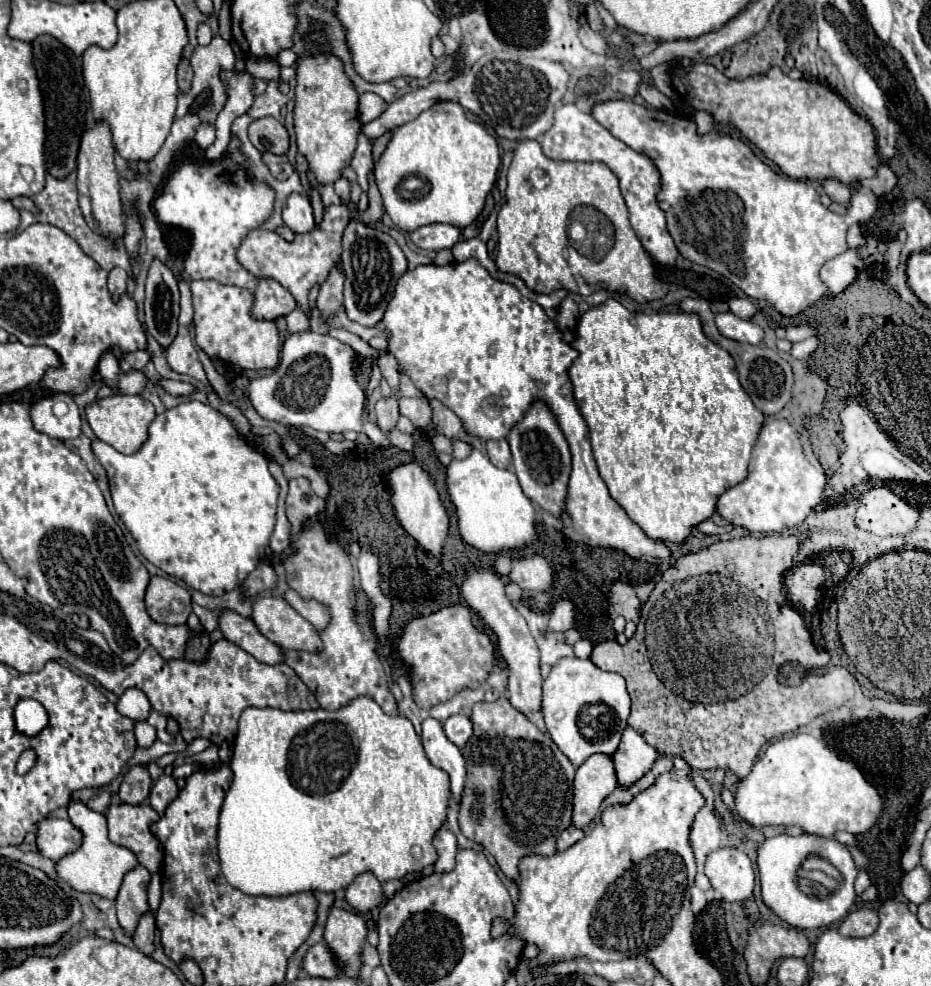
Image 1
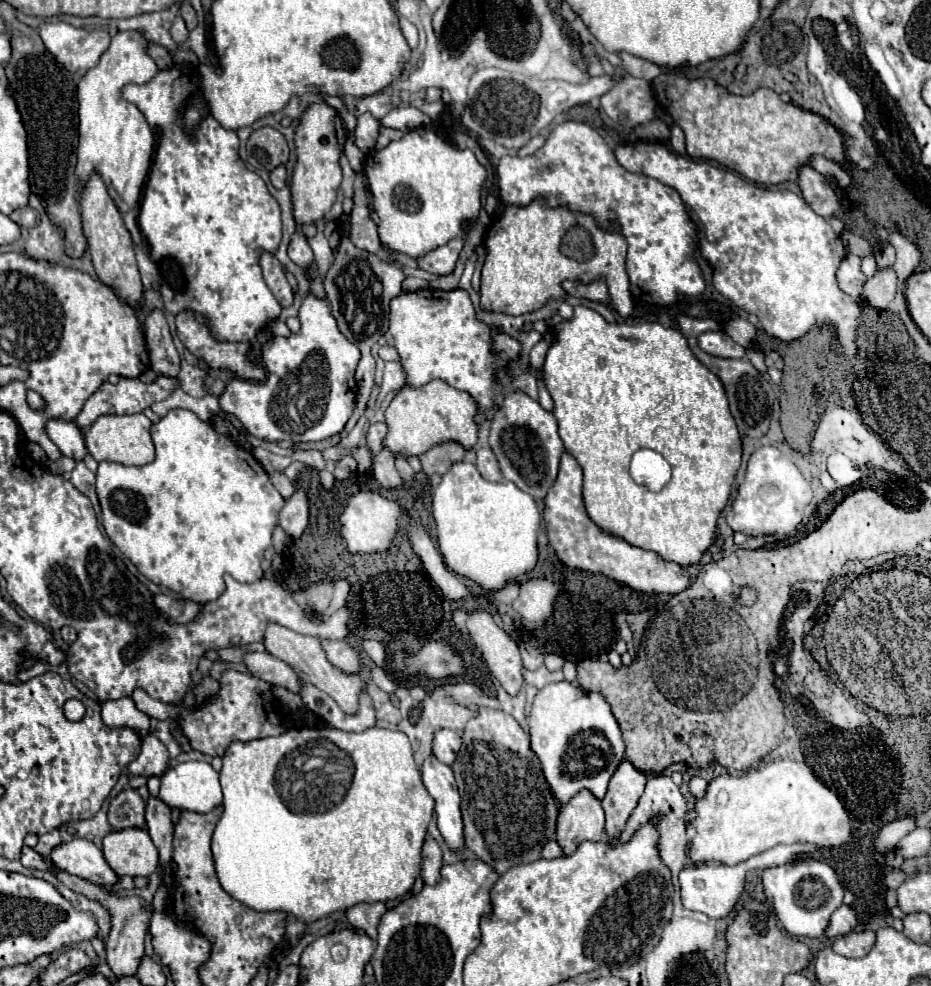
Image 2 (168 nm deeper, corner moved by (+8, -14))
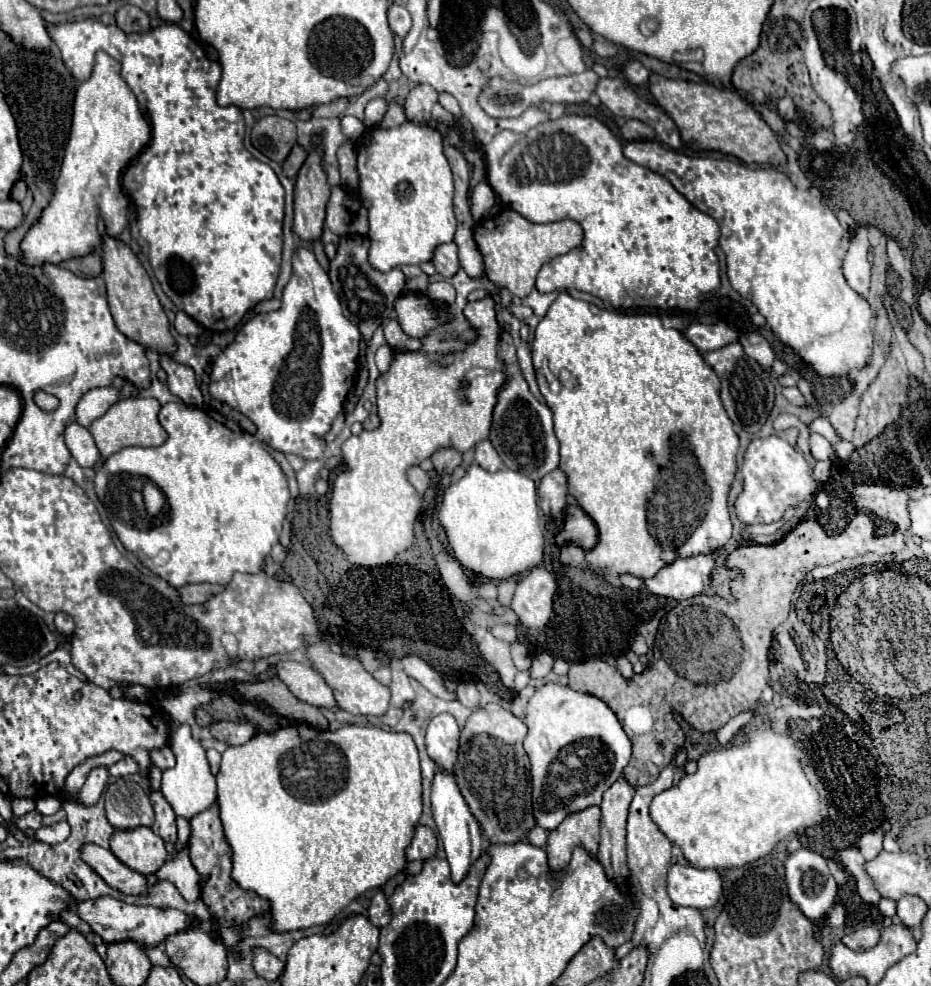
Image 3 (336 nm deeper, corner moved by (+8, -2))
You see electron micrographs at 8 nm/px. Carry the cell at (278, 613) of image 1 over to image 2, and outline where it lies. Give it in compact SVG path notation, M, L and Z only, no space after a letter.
M270 624L270 626L266 628L264 646L266 646L266 650L268 650L272 656L276 656L276 658L284 660L288 666L292 666L292 670L294 670L304 682L314 684L314 686L318 686L322 692L326 692L328 696L332 696L332 698L336 700L336 704L338 704L344 712L348 712L348 714L356 712L356 708L358 708L358 698L360 698L360 694L362 694L364 690L368 690L368 682L366 682L360 674L348 674L348 672L342 672L340 668L336 668L334 664L330 664L328 658L326 658L324 648L322 648L322 644L320 644L320 638L302 636L302 634L298 634L298 632L292 632L292 630L280 626L280 624Z

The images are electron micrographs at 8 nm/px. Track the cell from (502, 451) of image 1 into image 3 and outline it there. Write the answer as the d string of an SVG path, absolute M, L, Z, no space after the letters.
M482 440L476 444L476 462L488 472L498 472L504 468L504 462L500 460L498 452L492 448L490 440Z

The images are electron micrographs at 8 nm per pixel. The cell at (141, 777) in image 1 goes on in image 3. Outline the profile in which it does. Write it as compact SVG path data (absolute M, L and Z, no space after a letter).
M118 778L106 790L106 818L114 828L126 830L150 826L154 822L154 812L148 794L136 782Z

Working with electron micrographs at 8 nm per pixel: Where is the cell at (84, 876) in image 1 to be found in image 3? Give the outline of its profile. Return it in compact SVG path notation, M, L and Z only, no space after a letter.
M184 848L176 858L166 862L158 872L158 880L170 880L176 884L180 894L184 896L186 902L196 902L200 898L200 882L202 876L192 868L192 862L188 866L188 848Z

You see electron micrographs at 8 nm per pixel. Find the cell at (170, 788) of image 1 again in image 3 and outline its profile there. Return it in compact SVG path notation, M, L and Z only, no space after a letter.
M150 792L150 802L156 814L156 820L152 824L152 830L164 840L174 844L176 842L176 814L172 806L166 802L162 792Z

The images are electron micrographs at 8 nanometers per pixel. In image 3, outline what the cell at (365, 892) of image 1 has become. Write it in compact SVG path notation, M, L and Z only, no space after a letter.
M376 892L370 900L370 908L368 908L368 920L382 928L384 924L388 924L390 920L390 908L388 908L388 902L386 902L386 896L382 892Z

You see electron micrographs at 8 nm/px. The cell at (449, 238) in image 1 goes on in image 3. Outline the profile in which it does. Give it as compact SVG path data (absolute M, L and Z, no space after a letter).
M454 242L440 244L434 250L432 264L436 266L436 272L440 272L444 278L454 276L458 272L458 268L460 268L460 262L458 262L458 246Z

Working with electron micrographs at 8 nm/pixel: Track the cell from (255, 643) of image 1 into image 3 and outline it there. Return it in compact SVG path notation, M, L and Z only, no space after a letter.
M286 660L286 662L278 662L274 668L278 672L278 678L290 688L290 692L298 700L318 708L330 708L330 710L340 708L324 678L310 666Z

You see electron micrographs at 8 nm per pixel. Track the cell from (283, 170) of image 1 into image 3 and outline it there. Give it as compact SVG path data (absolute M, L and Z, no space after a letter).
M294 146L290 156L282 162L282 174L288 178L296 178L300 166L304 164L304 158L306 158L306 152L300 146Z

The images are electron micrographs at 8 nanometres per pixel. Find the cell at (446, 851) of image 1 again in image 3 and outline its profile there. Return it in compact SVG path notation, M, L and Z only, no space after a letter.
M418 826L414 840L406 852L406 858L408 858L408 862L412 862L412 860L424 862L436 854L436 848L438 848L436 834L428 826Z

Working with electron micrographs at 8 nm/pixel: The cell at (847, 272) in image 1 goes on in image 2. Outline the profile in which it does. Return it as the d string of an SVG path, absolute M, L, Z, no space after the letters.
M848 254L844 260L842 260L842 264L840 264L840 268L838 268L838 284L840 284L840 288L846 292L846 294L850 294L850 296L854 296L854 298L858 298L860 294L862 294L862 286L864 286L864 282L866 282L866 276L862 274L862 270L860 270L860 256L856 256L856 254Z

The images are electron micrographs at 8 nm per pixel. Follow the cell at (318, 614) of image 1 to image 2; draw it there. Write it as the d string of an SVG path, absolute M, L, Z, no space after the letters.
M322 640L322 646L328 654L328 660L338 666L344 672L360 672L360 664L362 664L362 656L358 650L350 648L344 640Z

